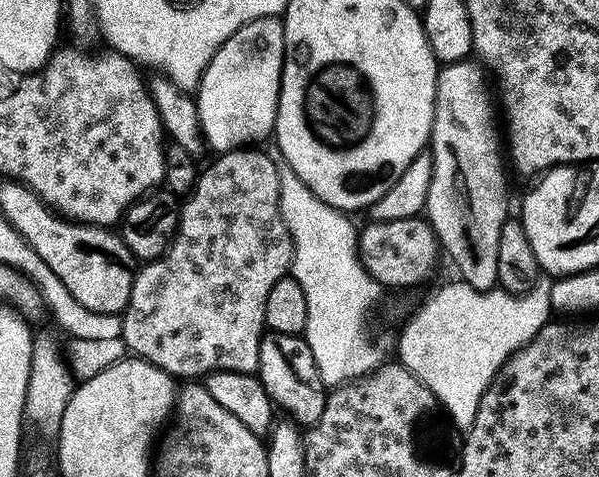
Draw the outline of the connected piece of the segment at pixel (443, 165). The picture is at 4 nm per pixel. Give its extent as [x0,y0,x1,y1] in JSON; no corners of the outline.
[423,59,510,263]

